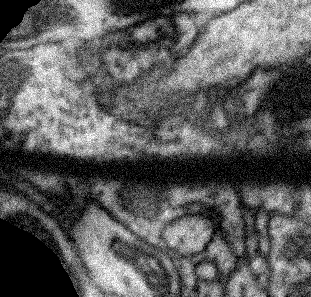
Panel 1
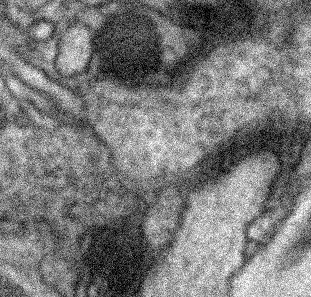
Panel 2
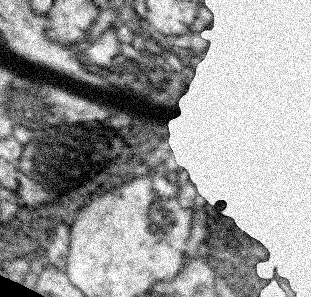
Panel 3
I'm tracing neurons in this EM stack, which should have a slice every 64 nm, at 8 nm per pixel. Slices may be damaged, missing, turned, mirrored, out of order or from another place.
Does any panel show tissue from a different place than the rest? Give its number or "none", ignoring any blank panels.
3

